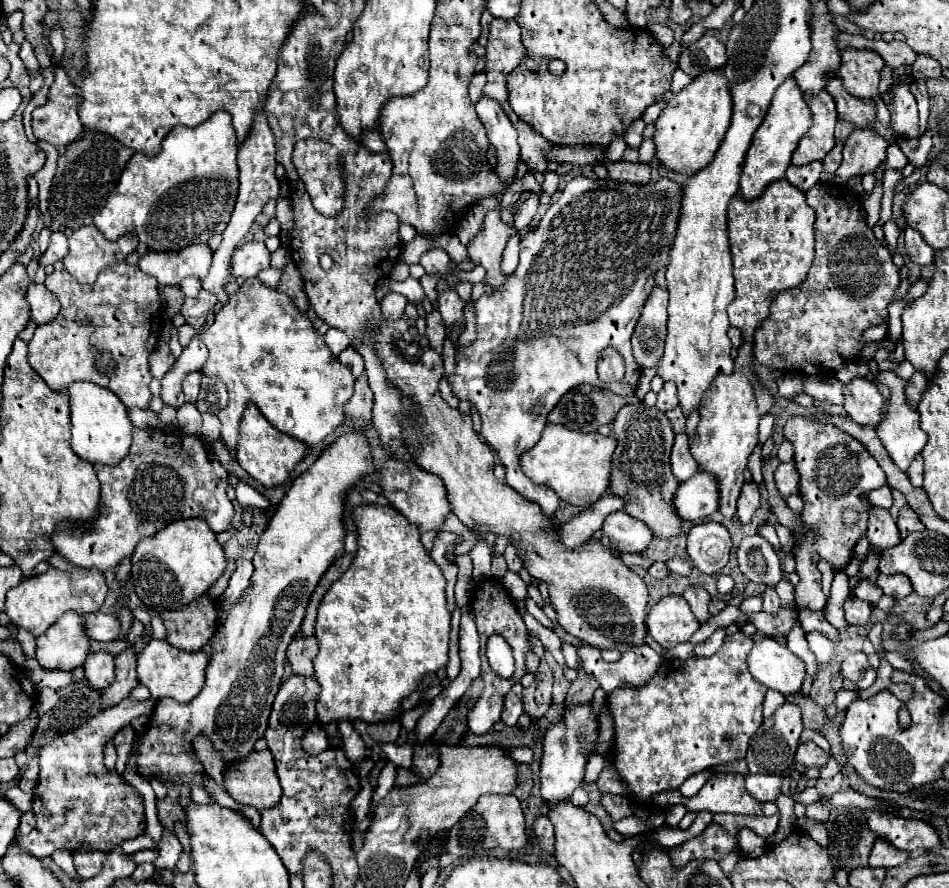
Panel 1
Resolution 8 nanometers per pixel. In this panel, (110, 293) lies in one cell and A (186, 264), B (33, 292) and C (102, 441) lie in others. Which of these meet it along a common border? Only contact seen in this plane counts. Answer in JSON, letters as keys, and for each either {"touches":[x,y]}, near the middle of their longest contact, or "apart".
{"A":{"touches":[148,274]},"B":{"touches":[58,303]},"C":{"touches":[102,387]}}

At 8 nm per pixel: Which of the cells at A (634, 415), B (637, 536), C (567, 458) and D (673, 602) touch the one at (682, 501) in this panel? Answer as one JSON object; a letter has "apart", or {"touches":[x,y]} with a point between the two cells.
{"A":{"touches":[673,503]},"B":"apart","C":"apart","D":"apart"}

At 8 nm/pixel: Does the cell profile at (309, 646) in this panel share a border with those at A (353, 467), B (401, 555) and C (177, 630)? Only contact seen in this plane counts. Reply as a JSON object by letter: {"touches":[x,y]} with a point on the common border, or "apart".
{"A":{"touches":[289,645]},"B":{"touches":[316,654]},"C":"apart"}

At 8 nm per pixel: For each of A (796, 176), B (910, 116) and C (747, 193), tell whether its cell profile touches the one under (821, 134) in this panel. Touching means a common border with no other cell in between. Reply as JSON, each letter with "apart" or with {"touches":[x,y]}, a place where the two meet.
{"A":{"touches":[807,163]},"B":"apart","C":{"touches":[804,134]}}

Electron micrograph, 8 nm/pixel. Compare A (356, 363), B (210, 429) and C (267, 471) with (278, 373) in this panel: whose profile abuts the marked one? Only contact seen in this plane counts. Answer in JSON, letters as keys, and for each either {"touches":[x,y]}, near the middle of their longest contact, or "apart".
{"A":{"touches":[348,365]},"B":{"touches":[221,424]},"C":{"touches":[270,423]}}

